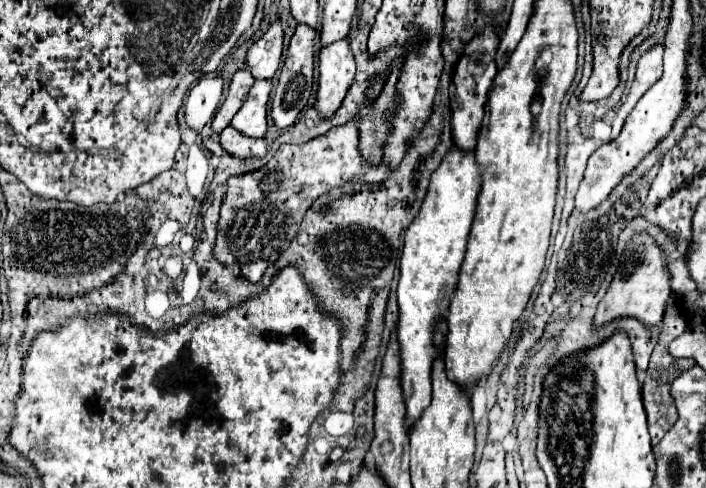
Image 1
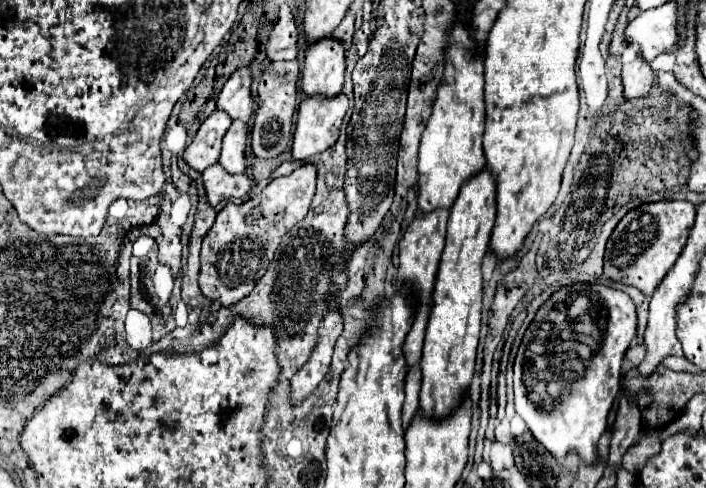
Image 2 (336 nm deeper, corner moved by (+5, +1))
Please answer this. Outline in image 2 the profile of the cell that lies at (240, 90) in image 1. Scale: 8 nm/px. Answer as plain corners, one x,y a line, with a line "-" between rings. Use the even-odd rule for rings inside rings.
215,110
197,130
197,136
193,138
193,142
187,146
183,160
195,170
195,172
203,172
209,166
213,166
219,158
219,148
221,148
221,140
227,132
227,128
231,126
231,118
225,112

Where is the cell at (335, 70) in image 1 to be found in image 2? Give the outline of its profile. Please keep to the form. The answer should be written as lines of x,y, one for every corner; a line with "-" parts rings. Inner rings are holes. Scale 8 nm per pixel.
343,94
335,96
335,100
303,98
297,112
291,156
295,160
307,160
309,156
329,150
339,138
347,108
349,100

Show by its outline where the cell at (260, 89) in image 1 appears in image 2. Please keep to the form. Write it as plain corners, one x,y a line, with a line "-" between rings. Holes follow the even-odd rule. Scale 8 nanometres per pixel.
235,120
227,134
223,136
223,150
219,156
219,164
229,174
245,172
245,142
247,142
247,124
239,124

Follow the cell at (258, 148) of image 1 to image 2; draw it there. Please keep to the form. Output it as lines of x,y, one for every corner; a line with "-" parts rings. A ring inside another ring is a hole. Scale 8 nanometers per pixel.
213,164
211,168
207,168
207,172
203,172
203,186
207,192
207,204
217,206
223,200
247,196
251,190
251,180
247,178
247,174
231,176
223,172
219,164

